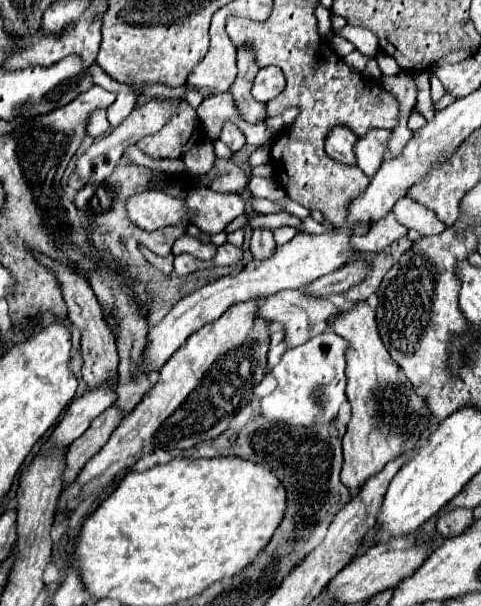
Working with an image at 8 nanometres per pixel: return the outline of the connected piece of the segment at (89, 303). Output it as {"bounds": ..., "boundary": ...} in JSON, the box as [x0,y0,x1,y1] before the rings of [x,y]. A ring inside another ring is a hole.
{"bounds":[39,258,119,388],"boundary":[[[39,258],[39,262],[43,262],[47,268],[51,268],[57,274],[57,280],[61,282],[61,290],[63,290],[63,298],[67,302],[69,308],[69,320],[71,324],[81,332],[81,352],[83,352],[83,380],[87,382],[87,388],[95,388],[99,384],[103,384],[107,378],[117,374],[117,364],[119,364],[119,356],[117,356],[117,348],[115,348],[115,336],[103,316],[101,304],[97,302],[91,286],[87,280],[79,278],[77,274],[73,274],[71,270],[67,270],[65,266],[57,264],[55,260],[49,258]]]}

